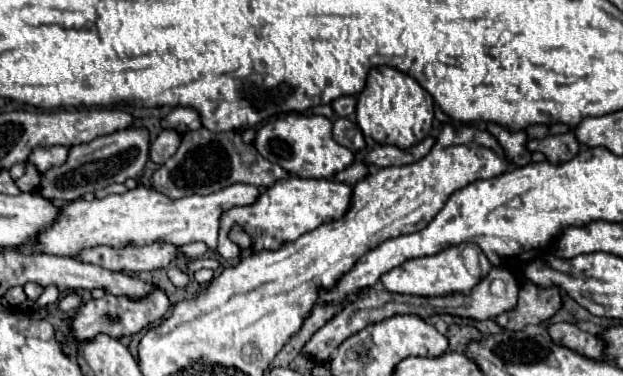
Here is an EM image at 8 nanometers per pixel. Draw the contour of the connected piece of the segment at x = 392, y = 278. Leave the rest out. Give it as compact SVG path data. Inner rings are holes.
M466 243L466 245L450 245L436 255L410 259L406 263L394 267L386 275L382 275L380 281L390 293L414 293L416 297L446 297L446 293L470 293L470 289L474 289L474 285L478 285L478 281L482 277L486 277L486 273L490 273L490 269L492 269L492 265L490 265L488 257L482 253L482 249L478 249L478 245L474 245L474 243ZM466 247L474 249L478 255L480 277L472 275L464 265L464 249Z

